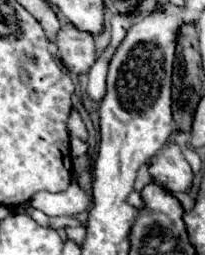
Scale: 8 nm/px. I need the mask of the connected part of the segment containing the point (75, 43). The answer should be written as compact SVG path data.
M65 23L57 35L59 59L73 73L85 73L95 63L93 37L89 33L77 31L73 25Z

